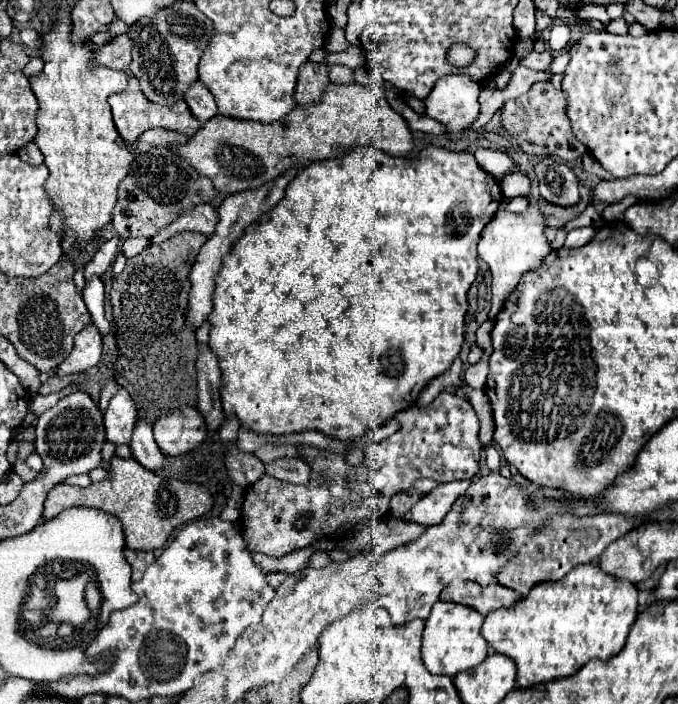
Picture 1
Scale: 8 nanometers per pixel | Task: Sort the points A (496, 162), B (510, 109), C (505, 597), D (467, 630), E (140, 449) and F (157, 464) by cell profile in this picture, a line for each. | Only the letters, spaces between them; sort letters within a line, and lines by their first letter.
A
B
C
D
E F

